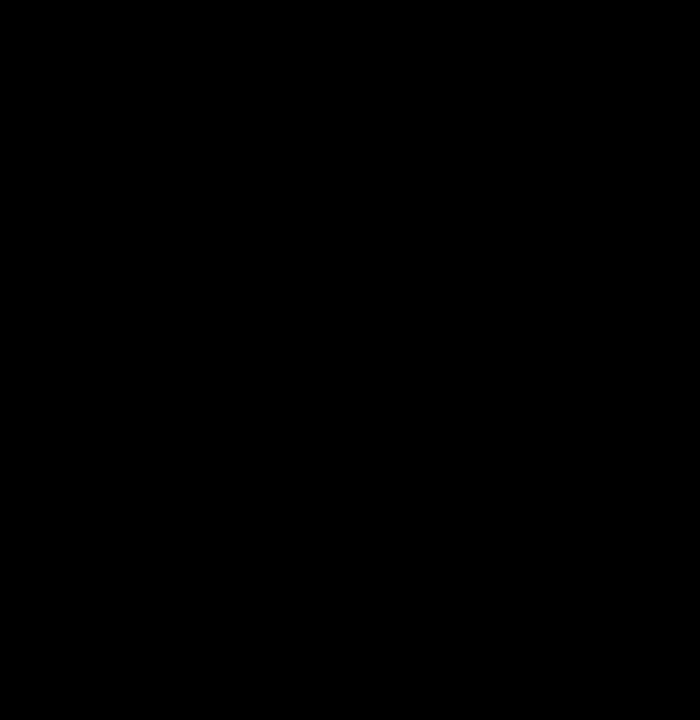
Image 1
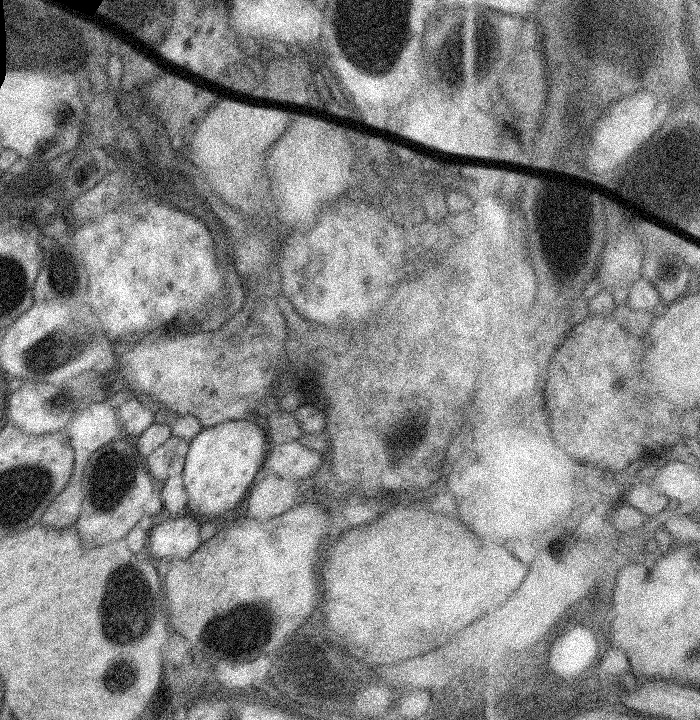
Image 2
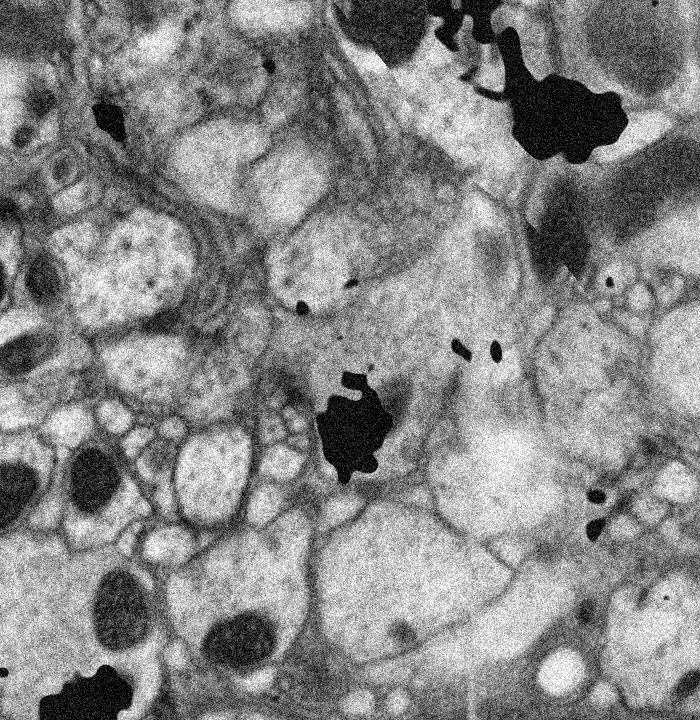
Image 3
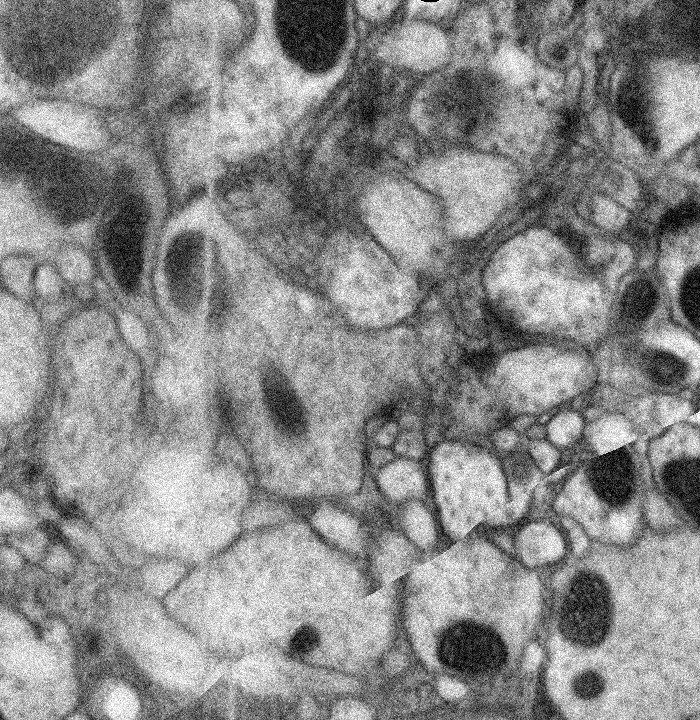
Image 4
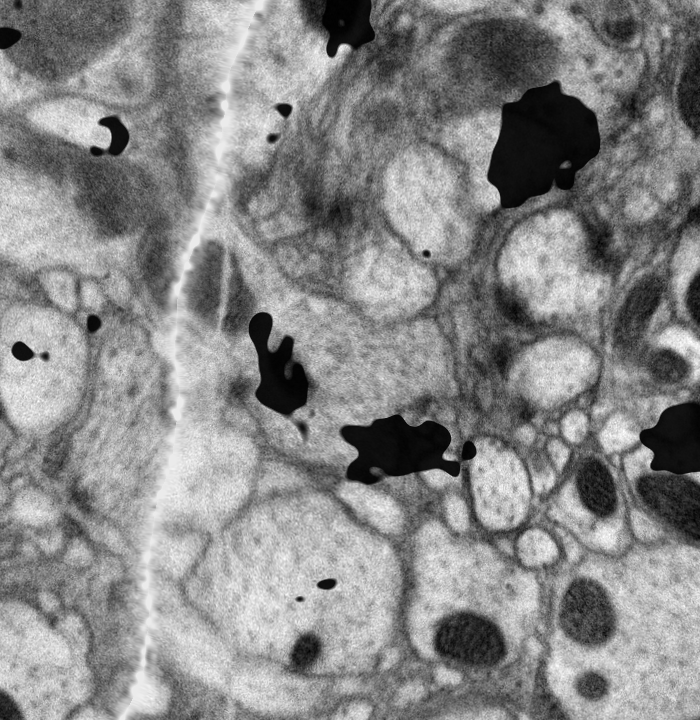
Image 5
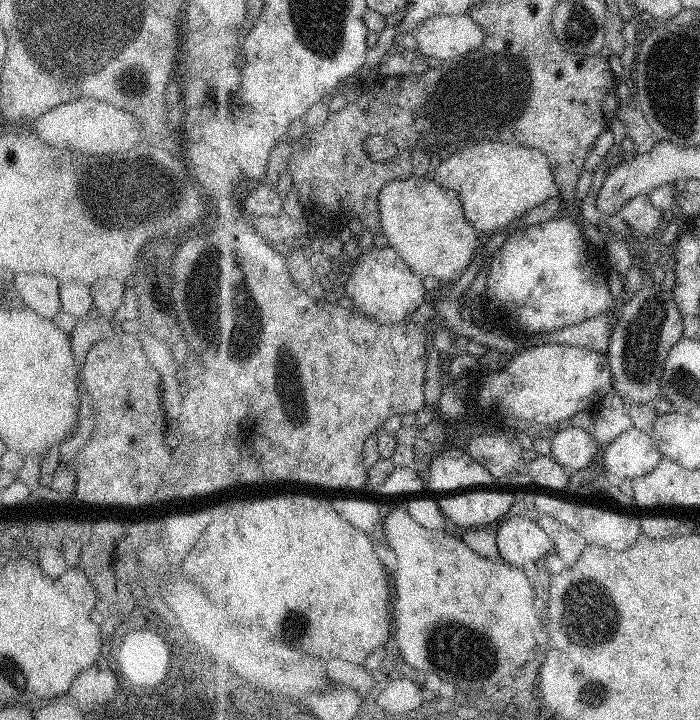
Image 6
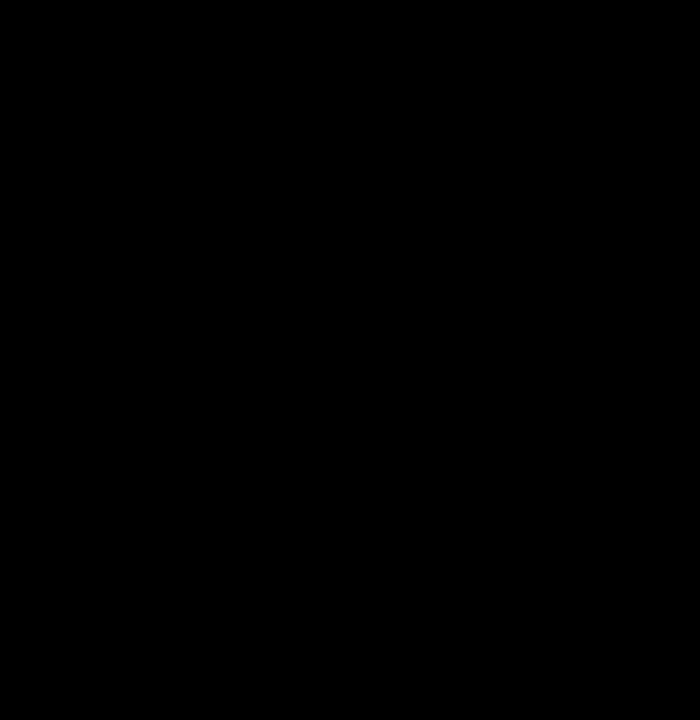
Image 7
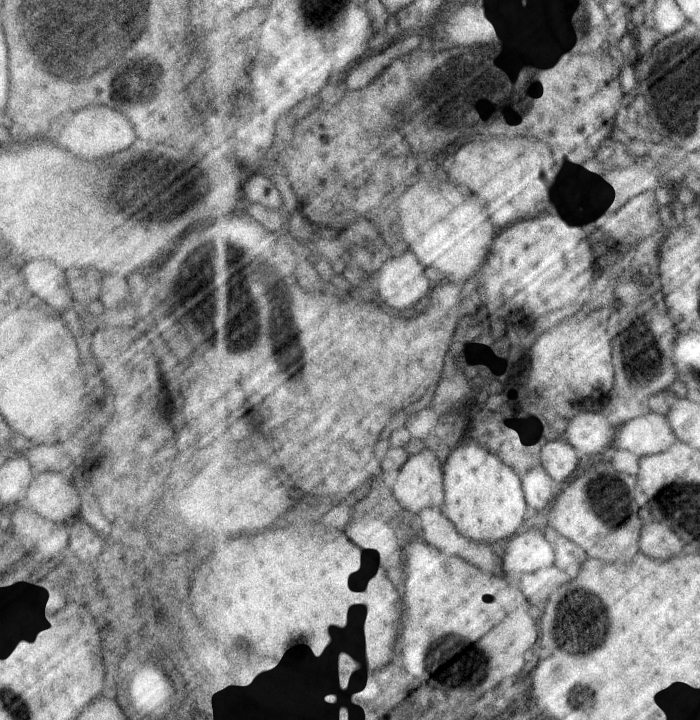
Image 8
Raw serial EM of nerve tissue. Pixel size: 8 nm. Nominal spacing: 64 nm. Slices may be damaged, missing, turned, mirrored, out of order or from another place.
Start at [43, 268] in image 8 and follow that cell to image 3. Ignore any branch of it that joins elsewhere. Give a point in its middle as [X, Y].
[668, 287]

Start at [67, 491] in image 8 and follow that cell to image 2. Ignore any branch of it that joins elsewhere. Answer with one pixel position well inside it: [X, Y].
[676, 481]

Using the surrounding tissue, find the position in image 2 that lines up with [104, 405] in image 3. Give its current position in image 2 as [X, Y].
[123, 407]

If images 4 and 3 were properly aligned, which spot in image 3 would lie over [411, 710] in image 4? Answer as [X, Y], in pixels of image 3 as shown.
[299, 701]

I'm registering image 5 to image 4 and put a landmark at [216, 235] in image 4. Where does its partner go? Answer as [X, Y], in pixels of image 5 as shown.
[235, 249]

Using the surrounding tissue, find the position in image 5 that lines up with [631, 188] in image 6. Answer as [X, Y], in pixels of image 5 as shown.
[644, 181]

